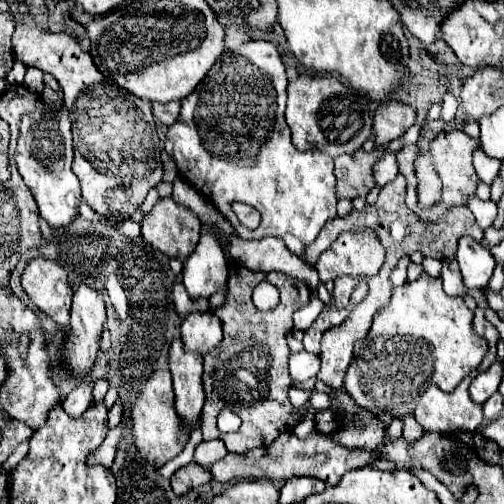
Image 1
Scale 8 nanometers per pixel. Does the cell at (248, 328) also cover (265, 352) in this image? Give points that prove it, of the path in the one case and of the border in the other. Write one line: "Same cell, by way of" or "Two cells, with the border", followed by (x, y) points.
Same cell, by way of (260, 337)

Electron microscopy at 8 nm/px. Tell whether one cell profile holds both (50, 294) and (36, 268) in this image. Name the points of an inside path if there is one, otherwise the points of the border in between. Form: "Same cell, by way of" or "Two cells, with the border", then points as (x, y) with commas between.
Same cell, by way of (38, 282)

